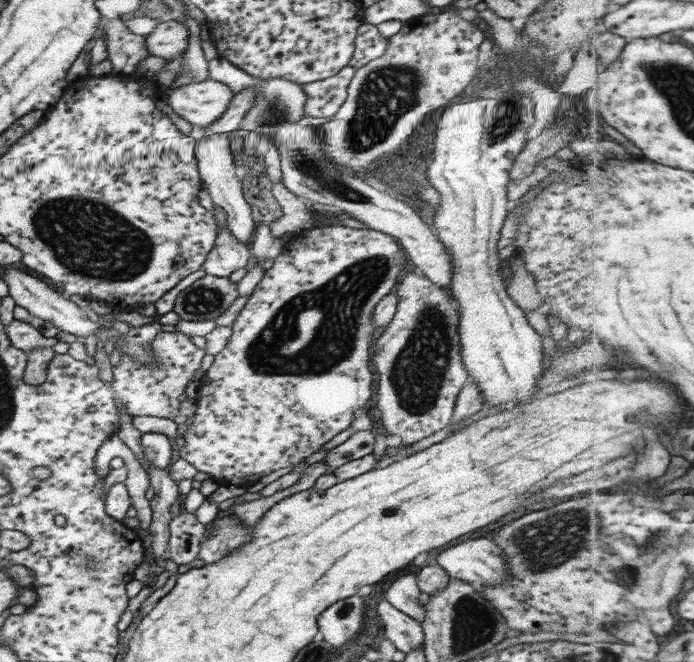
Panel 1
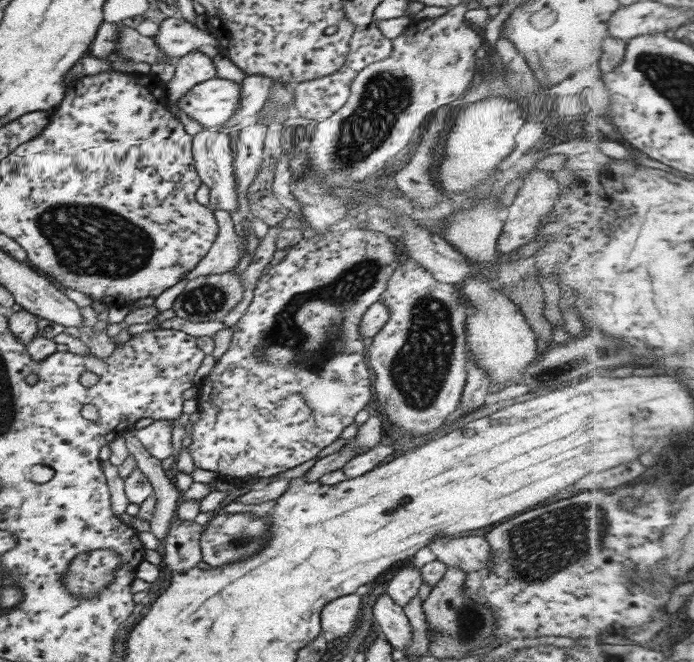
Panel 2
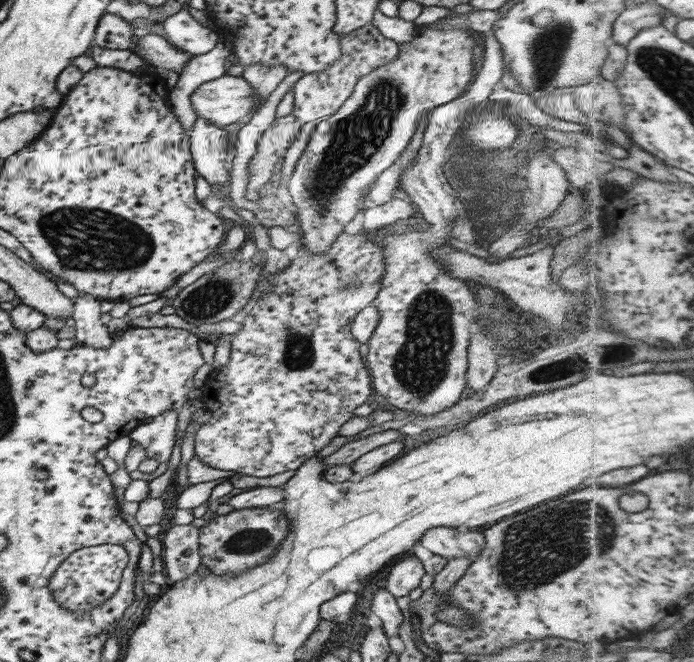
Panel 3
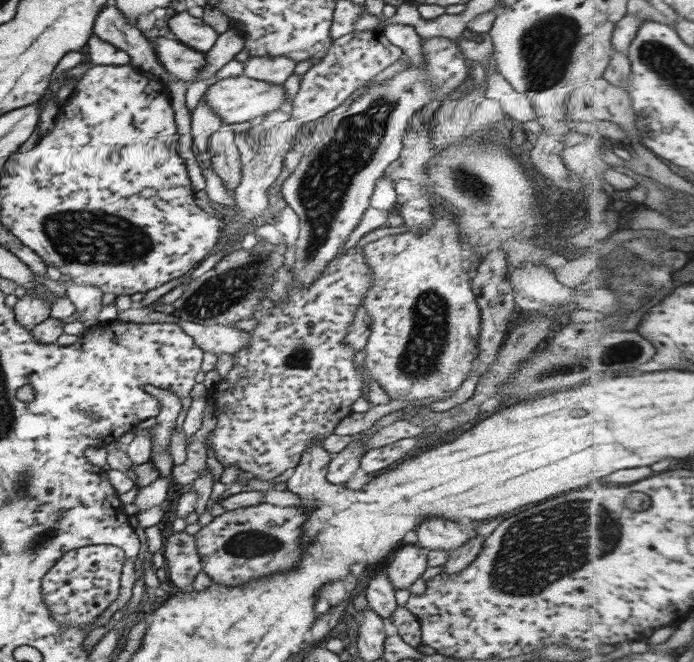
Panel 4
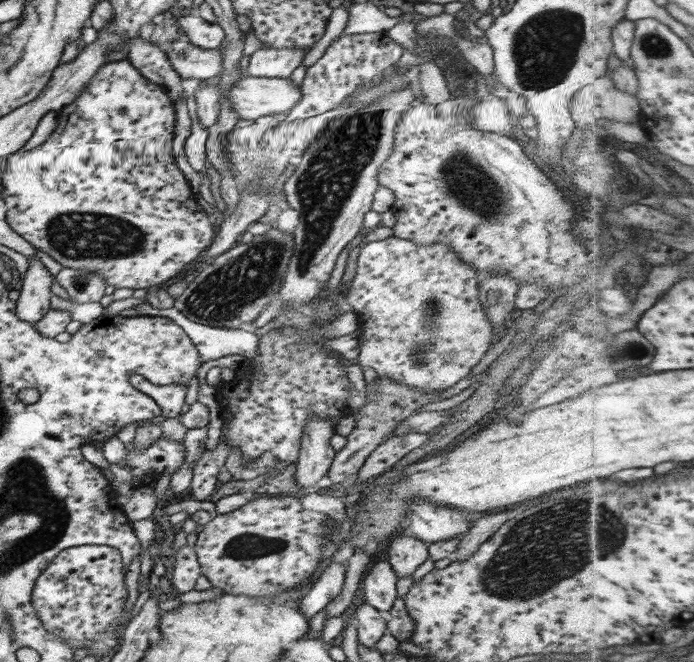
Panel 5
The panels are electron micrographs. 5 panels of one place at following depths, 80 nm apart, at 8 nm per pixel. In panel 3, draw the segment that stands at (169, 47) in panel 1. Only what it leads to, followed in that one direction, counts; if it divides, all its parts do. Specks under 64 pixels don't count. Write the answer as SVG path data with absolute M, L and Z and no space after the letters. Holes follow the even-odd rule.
M182 9L177 13L167 17L162 24L162 31L164 32L164 39L172 44L172 47L188 52L192 56L205 54L209 52L213 46L219 41L219 36L211 31L208 27L203 27L199 22L195 21L187 10Z

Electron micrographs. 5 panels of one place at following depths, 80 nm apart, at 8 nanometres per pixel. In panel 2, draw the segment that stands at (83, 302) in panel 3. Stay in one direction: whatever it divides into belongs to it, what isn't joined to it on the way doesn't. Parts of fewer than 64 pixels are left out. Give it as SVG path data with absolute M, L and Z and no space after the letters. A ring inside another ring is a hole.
M83 306L80 309L81 328L75 331L78 340L88 349L91 356L103 360L109 358L109 354L114 350L114 340L109 338L104 331L95 331L93 325L97 322L96 314L91 306Z

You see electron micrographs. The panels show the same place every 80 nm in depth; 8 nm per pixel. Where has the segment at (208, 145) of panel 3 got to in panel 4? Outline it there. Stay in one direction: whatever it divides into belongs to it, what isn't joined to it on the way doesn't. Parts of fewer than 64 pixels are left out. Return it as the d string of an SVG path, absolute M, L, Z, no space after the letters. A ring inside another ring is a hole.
M199 99L196 107L190 112L190 135L192 152L202 165L210 166L208 136L220 127L220 116L203 100Z

